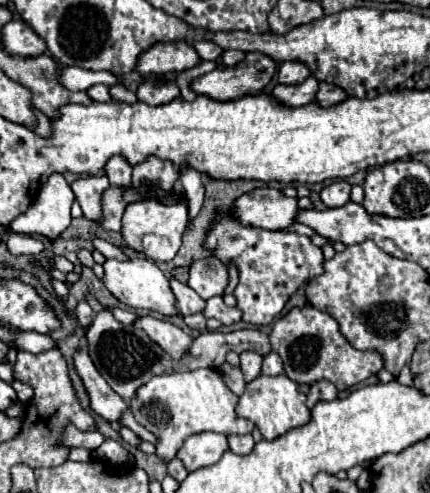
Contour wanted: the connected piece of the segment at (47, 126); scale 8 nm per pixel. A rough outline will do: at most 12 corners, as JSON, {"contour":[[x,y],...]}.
{"contour":[[36,112],[38,136],[52,136],[50,118],[42,112]]}

